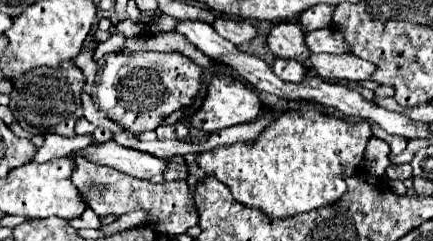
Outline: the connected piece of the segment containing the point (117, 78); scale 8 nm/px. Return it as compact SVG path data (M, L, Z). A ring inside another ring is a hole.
M106 53L98 61L96 87L92 91L94 103L116 123L130 125L130 133L156 129L170 113L180 107L192 105L200 85L204 69L182 53Z

